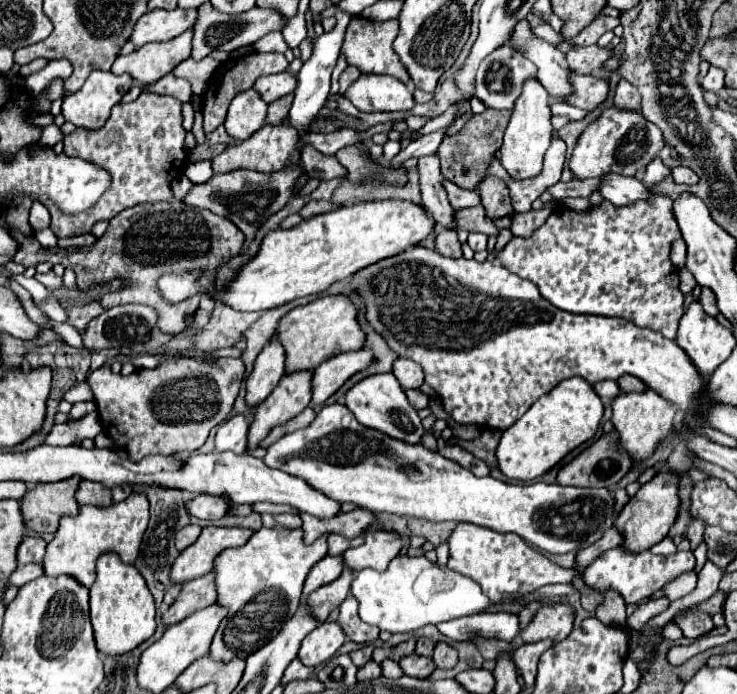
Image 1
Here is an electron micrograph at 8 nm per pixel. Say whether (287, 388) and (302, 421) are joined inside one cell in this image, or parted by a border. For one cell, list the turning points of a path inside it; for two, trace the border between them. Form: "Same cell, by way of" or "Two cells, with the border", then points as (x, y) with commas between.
Two cells, with the border (267, 438), (271, 430), (281, 426), (281, 424), (285, 424), (285, 422), (289, 422), (289, 420), (298, 416), (305, 408), (311, 406)

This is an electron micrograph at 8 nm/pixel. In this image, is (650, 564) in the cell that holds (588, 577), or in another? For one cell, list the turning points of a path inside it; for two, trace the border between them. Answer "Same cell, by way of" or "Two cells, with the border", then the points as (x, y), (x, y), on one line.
Same cell, by way of (604, 569), (630, 584), (648, 568)

